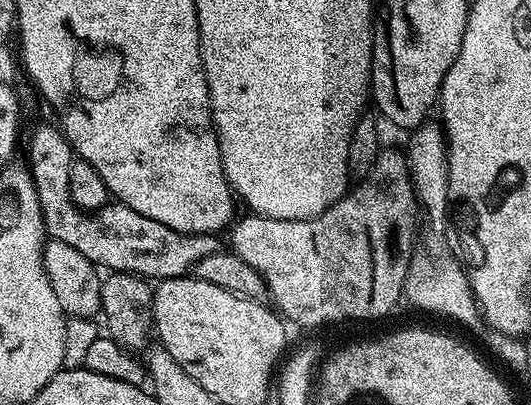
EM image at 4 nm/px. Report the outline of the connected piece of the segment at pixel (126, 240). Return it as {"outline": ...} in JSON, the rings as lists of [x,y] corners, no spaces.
{"outline":[[[56,124],[39,126],[29,141],[27,164],[39,195],[45,231],[52,240],[75,247],[75,251],[87,255],[87,259],[91,259],[91,263],[102,270],[135,273],[154,282],[192,274],[199,259],[222,252],[223,241],[216,233],[175,231],[120,203],[110,203],[96,211],[80,209],[69,198],[67,183],[69,162],[74,153],[73,146]]]}

